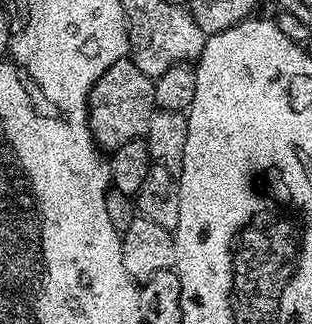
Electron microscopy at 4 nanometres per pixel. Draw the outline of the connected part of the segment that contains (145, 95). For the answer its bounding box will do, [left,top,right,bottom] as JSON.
[88,59,156,151]

